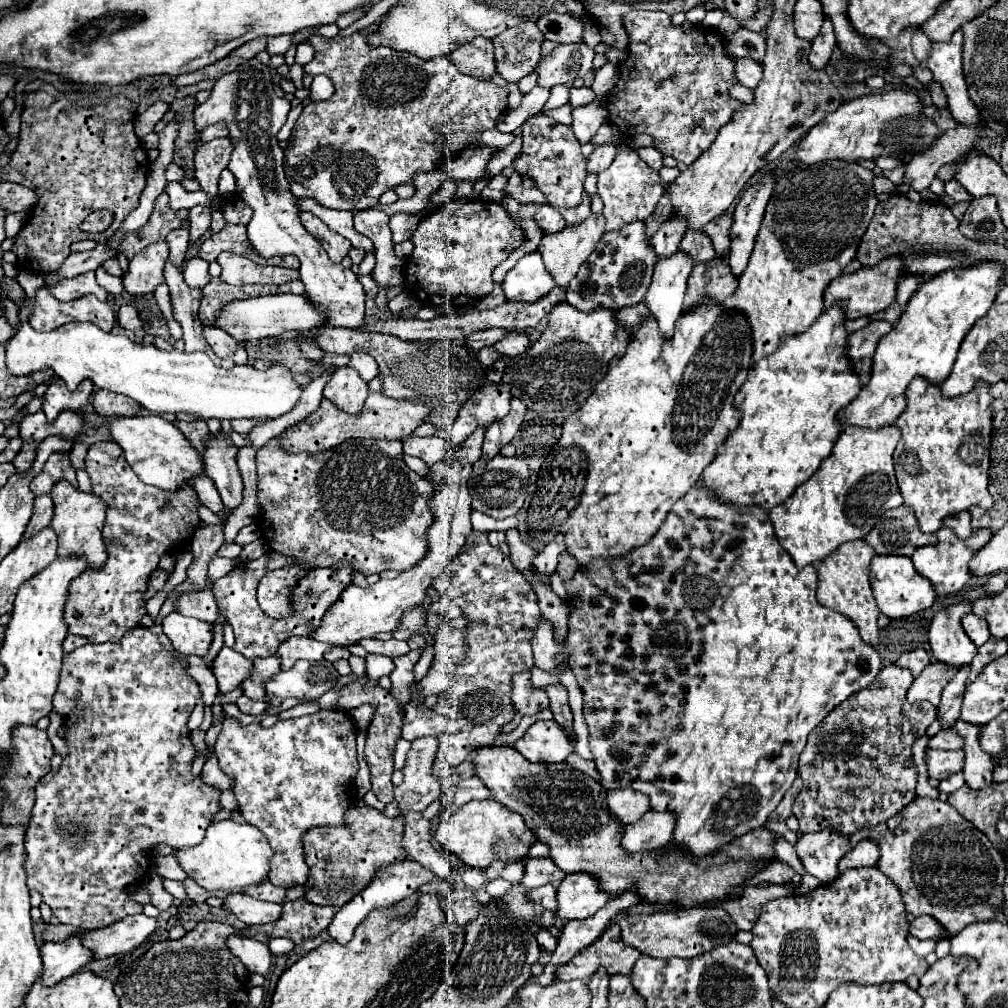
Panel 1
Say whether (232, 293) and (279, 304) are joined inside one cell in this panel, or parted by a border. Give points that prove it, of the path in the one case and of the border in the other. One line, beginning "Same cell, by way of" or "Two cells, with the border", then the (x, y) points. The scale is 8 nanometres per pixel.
Two cells, with the border (214, 326), (215, 318), (221, 311), (221, 308), (224, 308), (225, 304), (233, 302), (233, 300), (280, 293), (298, 295)

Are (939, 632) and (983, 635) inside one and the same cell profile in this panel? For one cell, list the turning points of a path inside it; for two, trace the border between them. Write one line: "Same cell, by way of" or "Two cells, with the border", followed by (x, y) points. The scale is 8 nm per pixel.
Two cells, with the border (972, 613), (961, 618), (961, 626), (965, 630), (966, 635), (973, 641), (973, 644), (978, 647)

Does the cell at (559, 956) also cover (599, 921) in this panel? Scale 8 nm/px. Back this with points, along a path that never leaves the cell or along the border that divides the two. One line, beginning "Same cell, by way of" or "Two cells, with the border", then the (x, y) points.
Same cell, by way of (596, 928)

